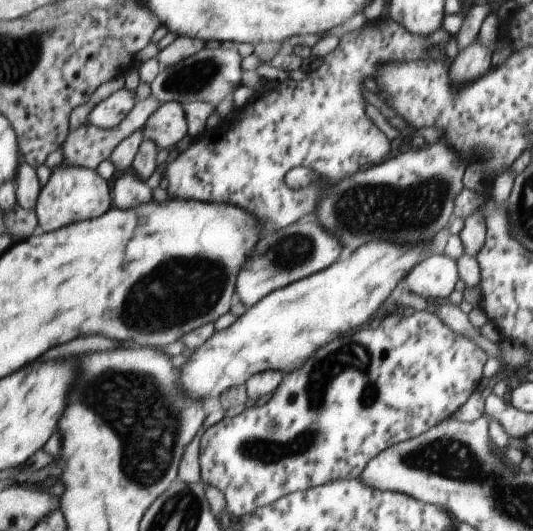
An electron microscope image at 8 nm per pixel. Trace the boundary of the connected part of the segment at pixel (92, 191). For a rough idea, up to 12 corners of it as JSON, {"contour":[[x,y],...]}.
{"contour":[[60,166],[38,201],[44,231],[114,207],[113,180]]}

